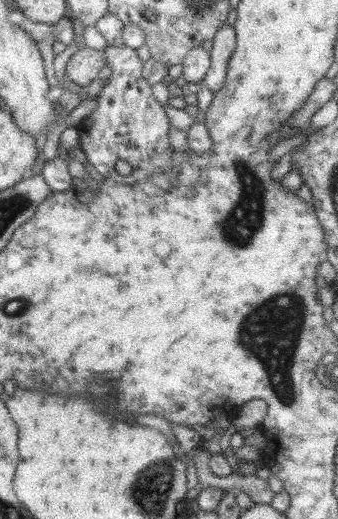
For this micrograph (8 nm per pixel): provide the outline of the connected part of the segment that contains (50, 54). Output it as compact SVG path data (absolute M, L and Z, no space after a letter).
M24 19L19 24L24 32L28 32L28 35L35 41L36 46L40 50L41 57L44 63L44 69L47 74L48 85L50 88L57 86L58 80L56 80L56 74L54 74L53 61L55 59L54 51L52 50L54 43L53 27L44 23L32 22L28 19Z

